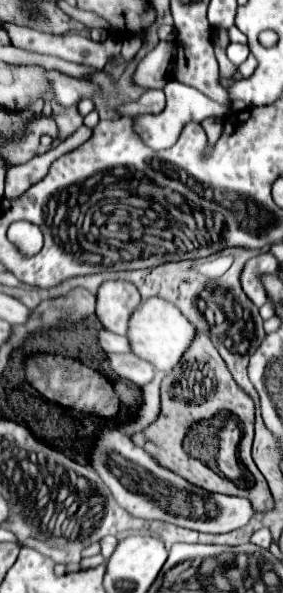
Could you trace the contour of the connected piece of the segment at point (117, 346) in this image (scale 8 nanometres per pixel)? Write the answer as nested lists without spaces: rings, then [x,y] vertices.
[[[106,329],[98,333],[98,341],[106,353],[130,353],[130,341]]]

